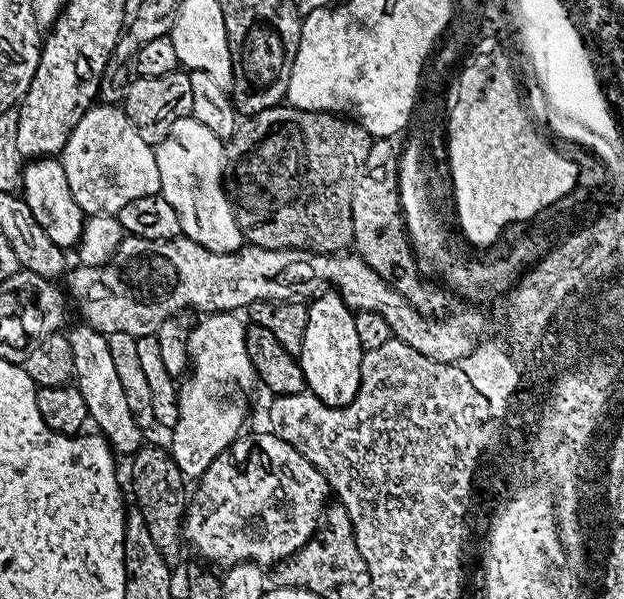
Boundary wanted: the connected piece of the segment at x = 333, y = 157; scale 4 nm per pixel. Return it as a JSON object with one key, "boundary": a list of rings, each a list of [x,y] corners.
{"boundary":[[[285,103],[274,105],[259,113],[239,120],[238,129],[225,142],[226,160],[224,162],[224,181],[228,192],[238,212],[238,225],[242,228],[243,238],[250,245],[259,245],[261,249],[303,249],[313,253],[344,253],[354,244],[352,231],[352,191],[358,171],[362,168],[364,159],[368,159],[368,151],[372,144],[370,132],[357,120],[347,119],[342,115],[332,113],[313,113],[303,109],[294,109]]]}

